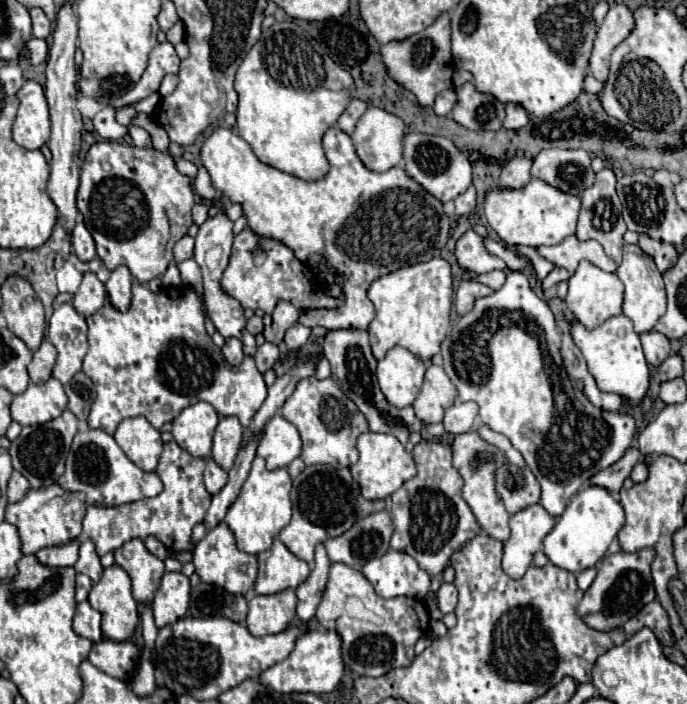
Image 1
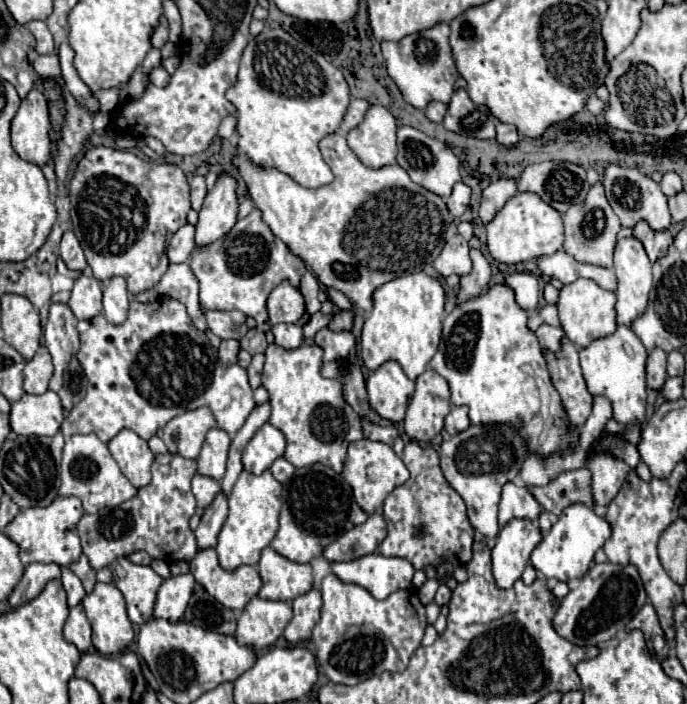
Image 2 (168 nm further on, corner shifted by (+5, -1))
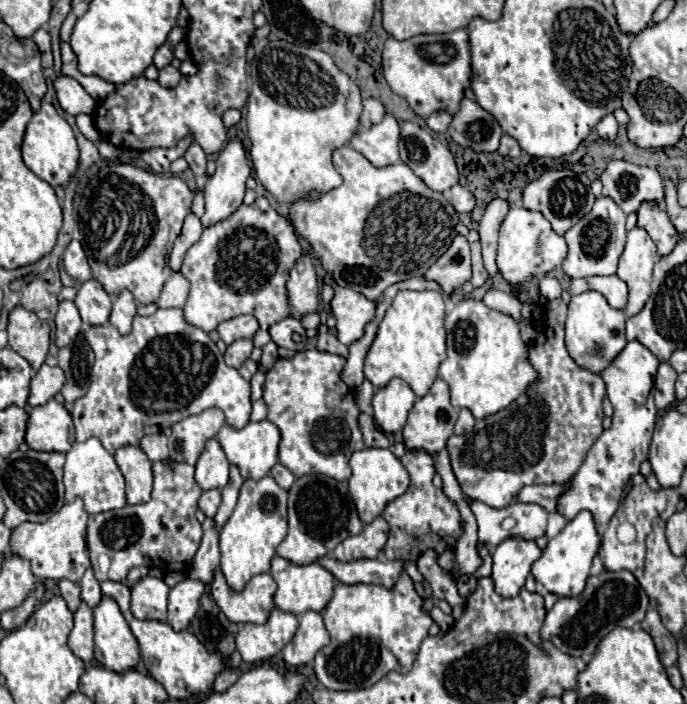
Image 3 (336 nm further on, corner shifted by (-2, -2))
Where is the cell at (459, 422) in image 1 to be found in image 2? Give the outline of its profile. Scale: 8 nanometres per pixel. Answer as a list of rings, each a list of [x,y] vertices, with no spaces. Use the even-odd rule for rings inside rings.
[[[453,406],[451,412],[445,416],[445,430],[449,434],[459,434],[461,430],[467,430],[471,426],[465,406]]]

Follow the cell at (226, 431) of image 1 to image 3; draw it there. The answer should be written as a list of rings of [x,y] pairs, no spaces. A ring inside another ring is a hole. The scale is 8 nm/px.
[[[210,439],[196,461],[196,483],[200,489],[222,489],[228,483],[230,463],[216,439]]]

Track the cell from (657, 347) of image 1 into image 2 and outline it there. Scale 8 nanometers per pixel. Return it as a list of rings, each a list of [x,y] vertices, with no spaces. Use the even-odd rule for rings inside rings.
[[[655,348],[649,352],[645,370],[647,370],[647,386],[651,386],[653,390],[659,390],[667,378],[665,364],[667,364],[667,354],[661,348]]]

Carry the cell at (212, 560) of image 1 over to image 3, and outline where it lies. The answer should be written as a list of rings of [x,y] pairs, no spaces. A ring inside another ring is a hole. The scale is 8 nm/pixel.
[[[220,571],[212,581],[212,597],[216,605],[234,623],[266,623],[274,609],[274,593],[276,581],[268,573],[252,577],[242,593],[232,591]]]

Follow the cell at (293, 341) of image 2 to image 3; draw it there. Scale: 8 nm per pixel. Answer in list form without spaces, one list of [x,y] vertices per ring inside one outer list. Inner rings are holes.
[[[286,317],[270,327],[270,337],[278,347],[302,351],[306,347],[306,331],[298,319]]]

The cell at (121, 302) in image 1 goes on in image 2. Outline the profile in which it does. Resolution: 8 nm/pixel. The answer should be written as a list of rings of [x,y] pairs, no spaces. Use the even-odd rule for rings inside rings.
[[[113,276],[103,288],[103,310],[105,318],[111,324],[121,324],[127,318],[129,310],[129,292],[127,282],[121,276]]]

